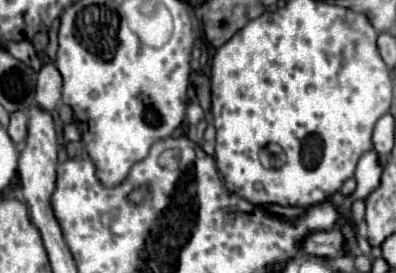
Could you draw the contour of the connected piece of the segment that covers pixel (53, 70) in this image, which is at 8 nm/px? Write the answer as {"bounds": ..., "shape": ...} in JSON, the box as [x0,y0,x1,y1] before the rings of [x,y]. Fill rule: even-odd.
{"bounds":[36,62,62,112],"shape":[[[46,62],[38,72],[36,82],[36,104],[48,112],[56,108],[62,92],[62,74],[52,62]]]}

